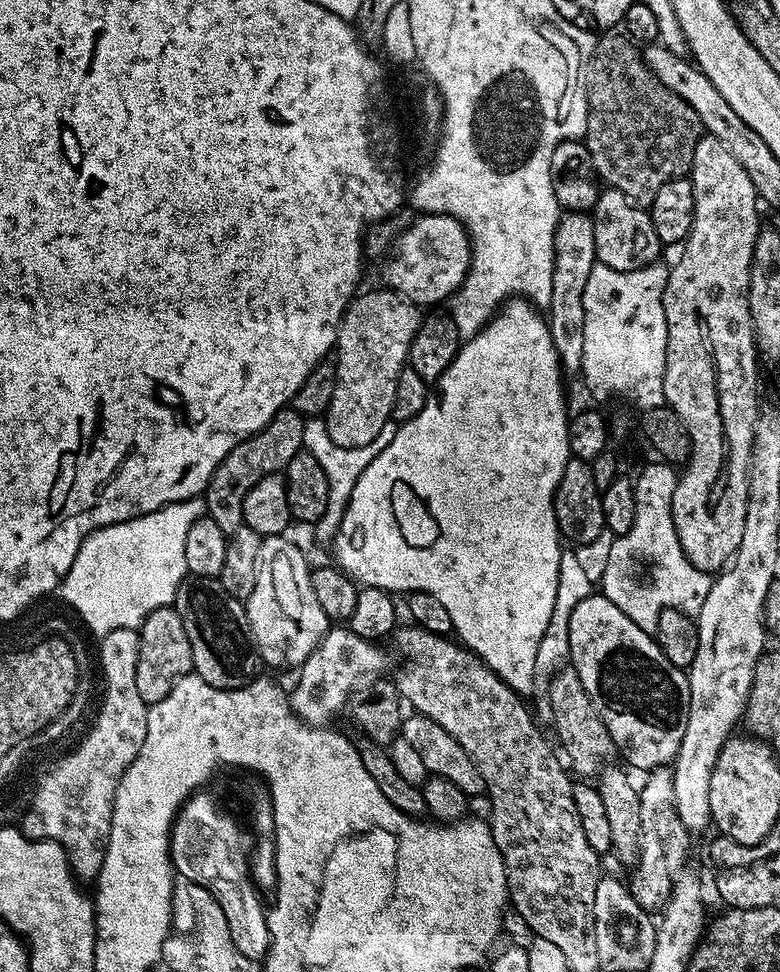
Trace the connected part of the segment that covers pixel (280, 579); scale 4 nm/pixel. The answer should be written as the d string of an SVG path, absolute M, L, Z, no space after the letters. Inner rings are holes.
M287 535L266 536L258 554L254 590L246 601L248 634L256 646L257 657L272 668L299 669L320 646L330 621L318 604L311 586L310 565L304 552Z

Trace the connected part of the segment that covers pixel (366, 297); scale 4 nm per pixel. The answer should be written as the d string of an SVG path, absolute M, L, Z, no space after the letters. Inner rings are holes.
M384 286L377 292L363 292L345 310L334 349L336 385L326 423L332 441L343 448L374 442L382 426L392 419L394 390L408 364L408 351L422 319L421 309L399 292Z

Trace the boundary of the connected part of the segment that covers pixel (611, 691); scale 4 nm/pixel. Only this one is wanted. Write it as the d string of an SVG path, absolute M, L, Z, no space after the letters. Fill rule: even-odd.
M593 594L578 603L570 615L568 659L578 678L582 678L582 686L586 694L590 694L613 745L618 749L619 755L620 752L624 755L623 763L629 769L644 768L643 770L671 765L686 730L690 686L687 671L674 666L666 658L655 635L639 628L630 617L622 614L622 610L618 610L618 606L614 606L614 602L610 602L610 598Z

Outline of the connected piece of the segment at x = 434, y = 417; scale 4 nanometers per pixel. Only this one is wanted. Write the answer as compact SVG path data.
M509 299L480 332L467 337L461 343L454 362L450 362L448 369L434 381L426 406L417 416L403 421L397 427L390 446L386 446L386 450L382 450L378 458L374 458L374 462L370 462L370 466L362 470L360 480L354 482L354 494L350 494L350 502L342 514L342 522L334 537L337 560L335 563L357 585L381 588L382 591L393 594L399 592L434 594L434 598L438 598L438 602L442 602L442 606L446 606L447 612L450 613L452 632L458 637L459 643L469 648L494 674L498 674L498 678L502 678L502 682L506 682L506 686L510 686L518 694L532 692L536 688L538 677L535 658L551 615L554 614L562 551L562 537L556 521L556 491L562 478L562 470L566 470L566 462L570 458L568 450L570 411L568 412L568 404L564 401L564 384L556 380L562 376L558 350L554 350L547 319L536 312L539 312L537 305L527 299Z

